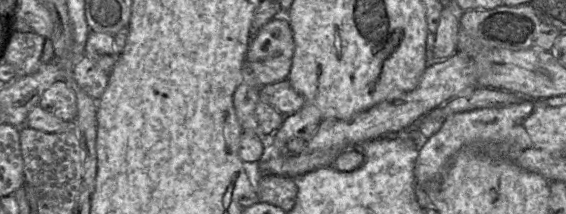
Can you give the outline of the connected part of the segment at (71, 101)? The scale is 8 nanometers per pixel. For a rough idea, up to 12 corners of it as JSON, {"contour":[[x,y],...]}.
{"contour":[[64,81],[44,91],[39,107],[63,121],[77,115],[76,95]]}

